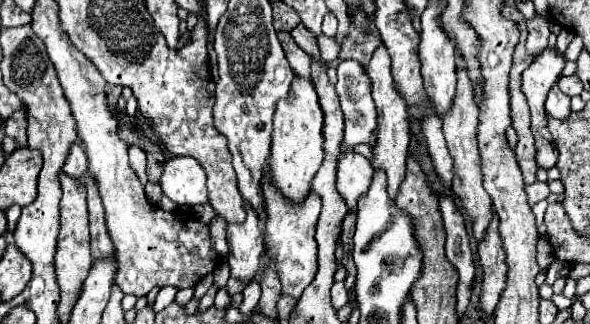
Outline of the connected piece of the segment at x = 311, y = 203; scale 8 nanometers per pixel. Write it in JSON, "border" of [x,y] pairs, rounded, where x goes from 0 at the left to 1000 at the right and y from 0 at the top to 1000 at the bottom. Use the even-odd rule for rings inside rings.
{"border":[[[458,540],[444,552],[444,602],[451,633],[451,750],[458,781],[468,787],[468,830],[478,861],[478,904],[505,923],[512,898],[532,867],[539,836],[536,812],[536,738],[532,707],[542,664],[542,614],[536,596],[525,596],[512,627],[492,627],[461,565]]]}

